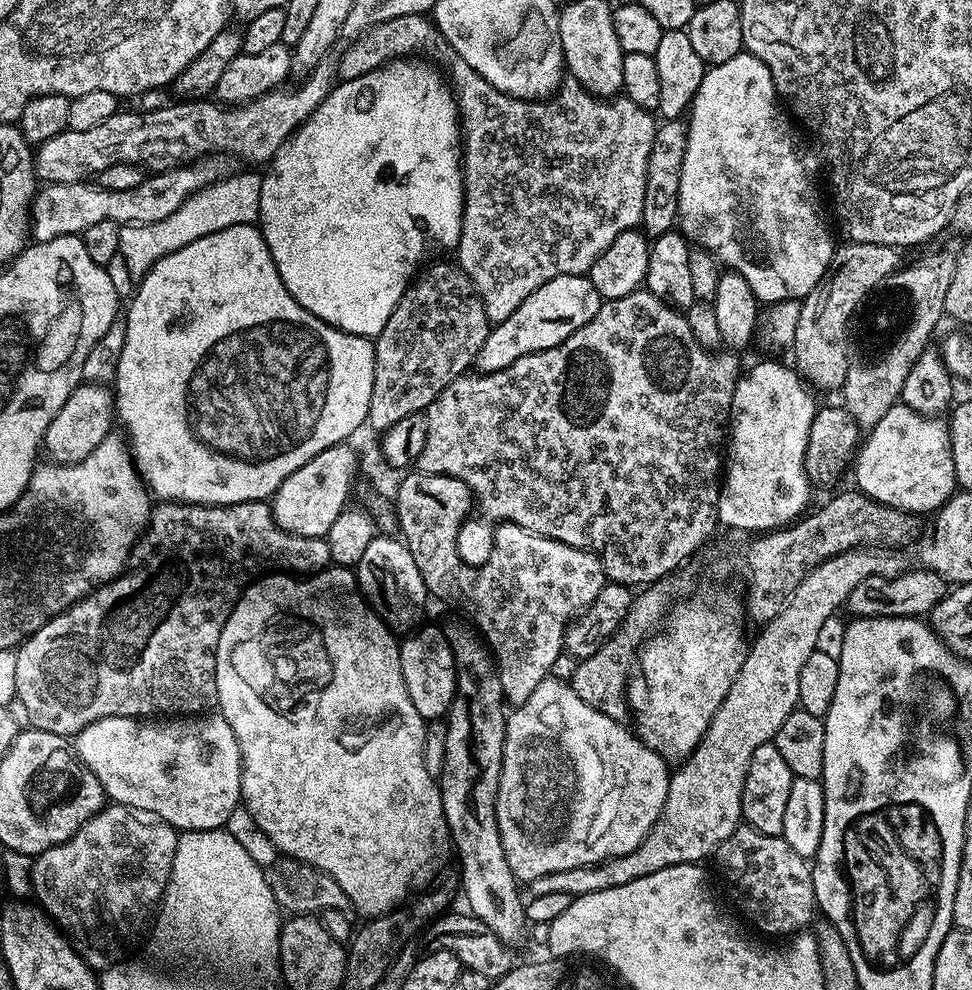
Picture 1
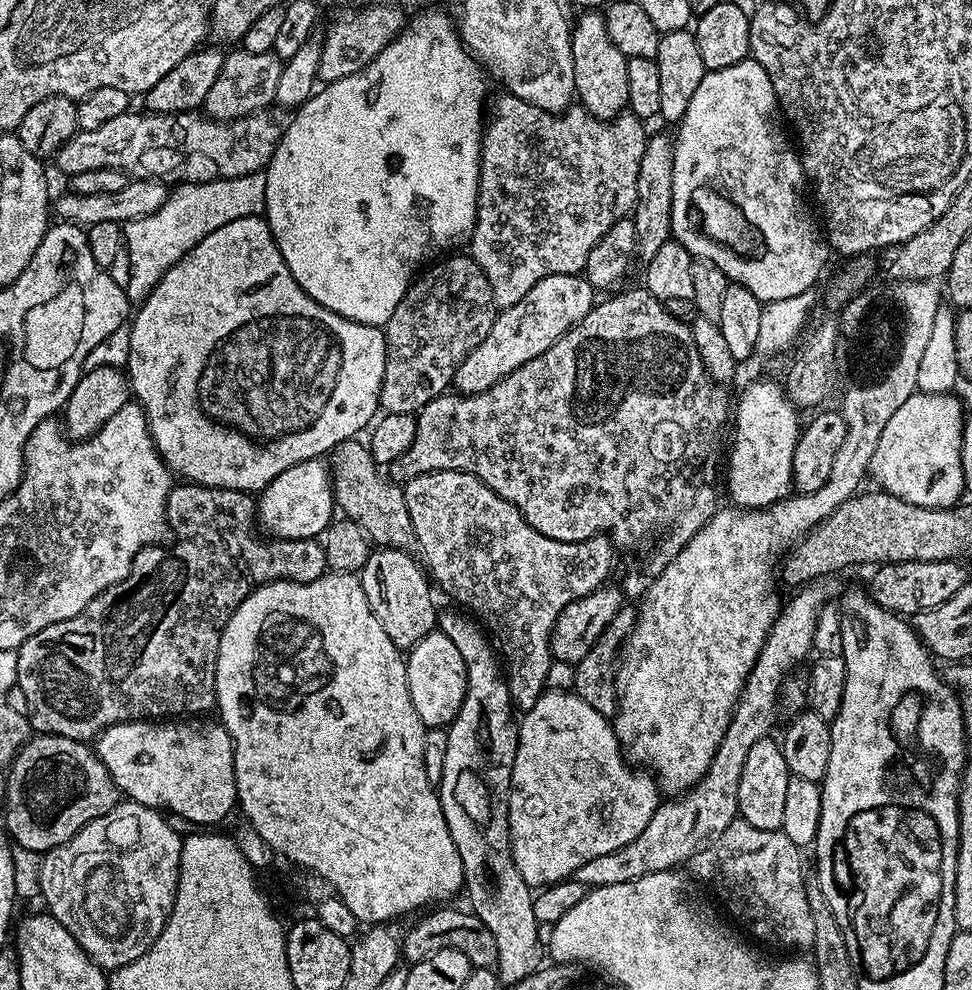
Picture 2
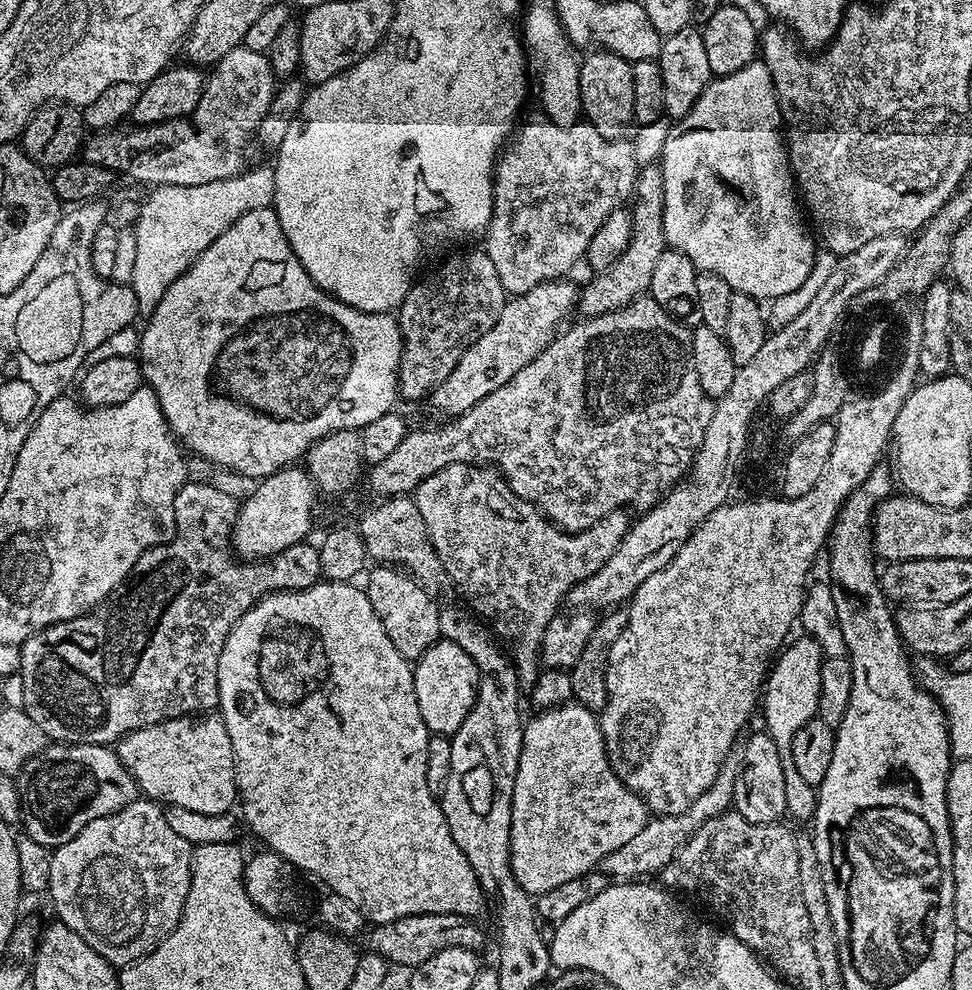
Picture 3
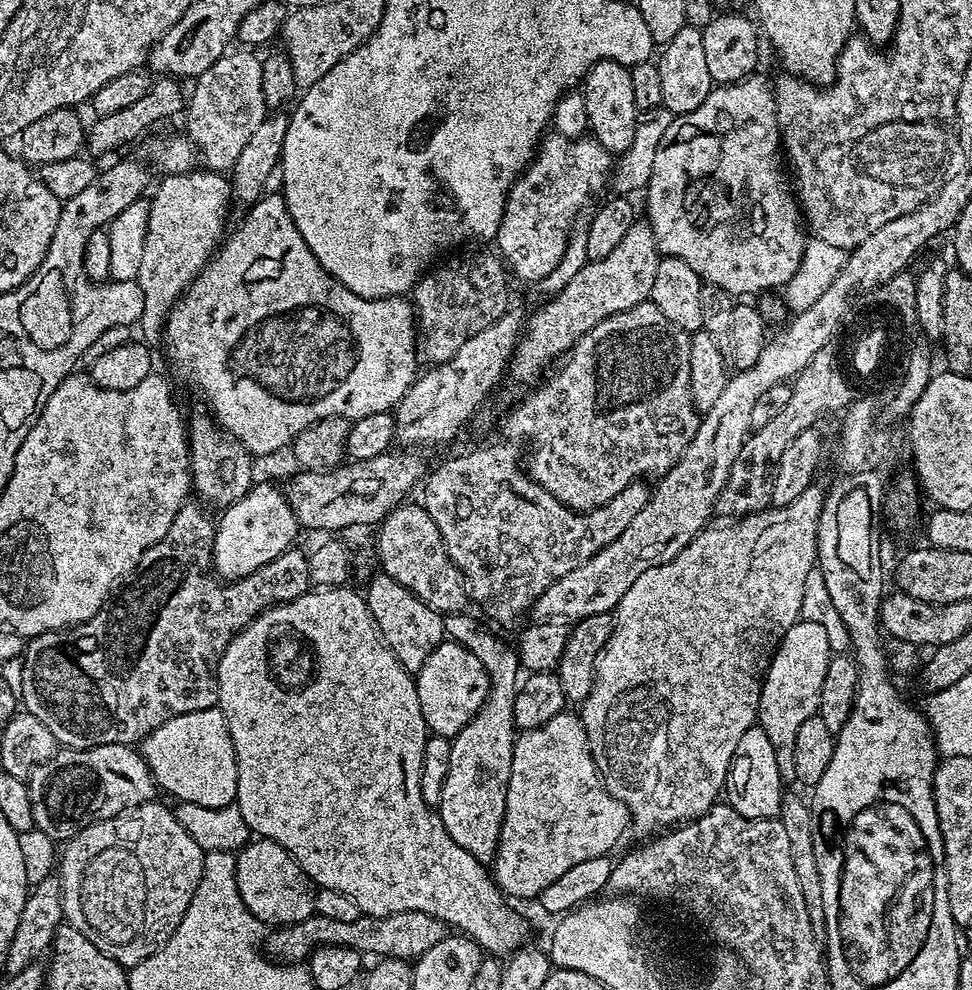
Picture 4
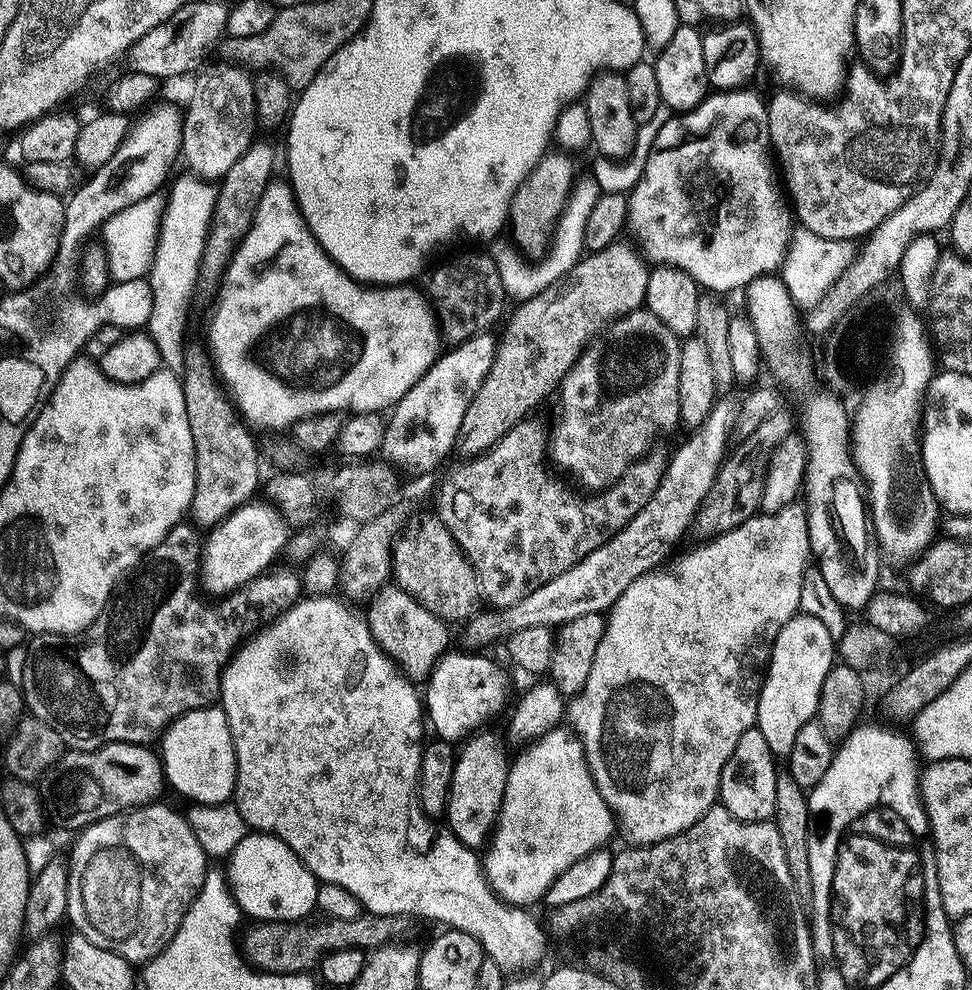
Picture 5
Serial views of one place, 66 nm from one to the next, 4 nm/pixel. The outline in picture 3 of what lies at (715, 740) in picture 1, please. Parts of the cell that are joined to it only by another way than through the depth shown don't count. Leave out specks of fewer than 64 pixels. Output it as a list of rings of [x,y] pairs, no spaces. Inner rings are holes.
[[[735,759],[725,760],[724,765],[718,770],[718,778],[714,778],[710,790],[703,792],[692,805],[678,814],[673,816],[653,815],[648,824],[642,826],[642,830],[638,830],[638,834],[634,834],[634,838],[630,838],[630,842],[626,842],[626,846],[618,846],[618,850],[606,854],[606,858],[600,860],[599,871],[616,882],[636,882],[641,878],[651,877],[648,876],[651,872],[661,873],[663,868],[678,854],[681,846],[703,824],[710,822],[710,818],[718,818],[733,807],[732,795],[736,785],[737,771],[738,764]]]

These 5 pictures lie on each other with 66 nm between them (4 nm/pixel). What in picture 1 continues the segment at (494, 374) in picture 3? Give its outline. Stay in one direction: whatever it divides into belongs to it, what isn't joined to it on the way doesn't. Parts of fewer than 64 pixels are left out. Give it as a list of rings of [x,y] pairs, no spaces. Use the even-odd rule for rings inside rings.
[[[587,275],[550,278],[550,282],[538,286],[538,290],[529,294],[522,306],[510,314],[510,318],[489,331],[486,342],[482,342],[482,350],[478,350],[476,355],[475,367],[481,373],[506,370],[506,366],[518,358],[526,358],[526,354],[558,346],[570,338],[570,334],[586,326],[590,318],[598,314],[601,303],[598,290],[594,290],[594,282],[590,282]]]

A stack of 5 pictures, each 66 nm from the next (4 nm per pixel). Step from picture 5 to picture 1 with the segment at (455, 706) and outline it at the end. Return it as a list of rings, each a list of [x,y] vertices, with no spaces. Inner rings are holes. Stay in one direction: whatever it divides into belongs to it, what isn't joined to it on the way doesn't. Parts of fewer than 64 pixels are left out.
[[[443,627],[423,628],[415,634],[405,635],[408,637],[400,644],[400,661],[406,694],[410,694],[414,710],[418,710],[420,717],[427,722],[447,717],[456,697],[456,663],[450,650],[450,642],[444,637]],[[416,634],[417,636],[412,636]]]

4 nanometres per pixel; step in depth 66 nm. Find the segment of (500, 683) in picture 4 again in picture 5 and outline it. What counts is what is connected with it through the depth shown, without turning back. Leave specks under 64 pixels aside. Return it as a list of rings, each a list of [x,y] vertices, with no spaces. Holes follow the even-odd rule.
[[[488,730],[473,735],[464,746],[460,757],[455,757],[452,766],[452,779],[446,797],[446,817],[448,816],[448,824],[456,835],[453,837],[459,843],[480,850],[485,847],[490,831],[495,827],[496,817],[500,815],[510,760],[504,757],[504,748],[500,745],[499,738],[491,736]]]

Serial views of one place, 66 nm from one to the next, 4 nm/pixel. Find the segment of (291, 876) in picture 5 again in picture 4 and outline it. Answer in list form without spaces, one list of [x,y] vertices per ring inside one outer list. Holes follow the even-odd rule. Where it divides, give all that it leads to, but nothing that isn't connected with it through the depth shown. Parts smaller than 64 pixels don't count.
[[[253,839],[236,856],[236,881],[242,902],[257,920],[268,926],[285,926],[311,920],[316,910],[314,885],[298,862],[278,842]]]

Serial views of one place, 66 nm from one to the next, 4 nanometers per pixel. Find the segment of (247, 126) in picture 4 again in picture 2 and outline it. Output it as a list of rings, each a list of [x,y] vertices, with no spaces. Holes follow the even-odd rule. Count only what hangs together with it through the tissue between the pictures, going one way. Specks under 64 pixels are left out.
[[[243,50],[229,51],[222,62],[222,71],[218,74],[210,94],[206,94],[206,102],[202,107],[205,116],[213,120],[237,120],[255,112],[265,111],[276,99],[278,90],[278,74],[282,61],[275,52],[250,54]]]

